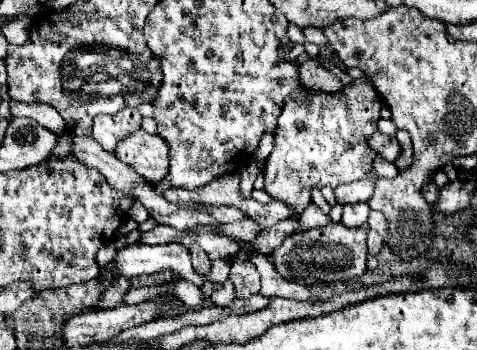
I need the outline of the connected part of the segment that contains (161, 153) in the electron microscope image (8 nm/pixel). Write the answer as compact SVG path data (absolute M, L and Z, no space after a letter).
M142 129L122 139L114 155L148 181L160 181L168 173L168 145Z

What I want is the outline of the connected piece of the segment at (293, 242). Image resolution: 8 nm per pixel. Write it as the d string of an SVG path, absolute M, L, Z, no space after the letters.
M330 223L310 231L300 231L284 239L284 243L274 251L276 271L286 275L286 279L302 285L314 283L334 283L358 279L366 271L366 229L348 229L342 223Z

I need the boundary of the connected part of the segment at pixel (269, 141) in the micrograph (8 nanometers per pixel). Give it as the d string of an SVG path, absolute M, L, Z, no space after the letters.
M265 133L260 141L260 147L256 149L256 157L258 159L266 159L274 149L274 136L273 133Z

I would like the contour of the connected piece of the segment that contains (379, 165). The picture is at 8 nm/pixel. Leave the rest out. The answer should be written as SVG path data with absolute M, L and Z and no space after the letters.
M376 155L376 159L374 159L374 171L380 175L380 177L386 177L386 179L392 179L392 177L396 177L396 173L398 173L398 169L396 169L396 165L394 163L388 163L388 161L384 161L384 157L380 157L380 155Z

